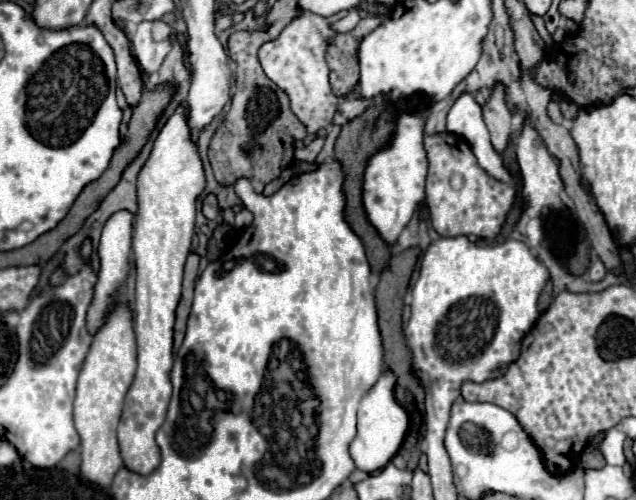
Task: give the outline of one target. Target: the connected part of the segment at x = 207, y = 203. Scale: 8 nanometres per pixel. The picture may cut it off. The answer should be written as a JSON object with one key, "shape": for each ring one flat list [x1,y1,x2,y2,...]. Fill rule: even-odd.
{"shape":[[208,195,202,201,202,211,204,211,204,217,208,217,208,219,218,219,218,215,222,213,222,209,218,207,218,199,214,195]]}

